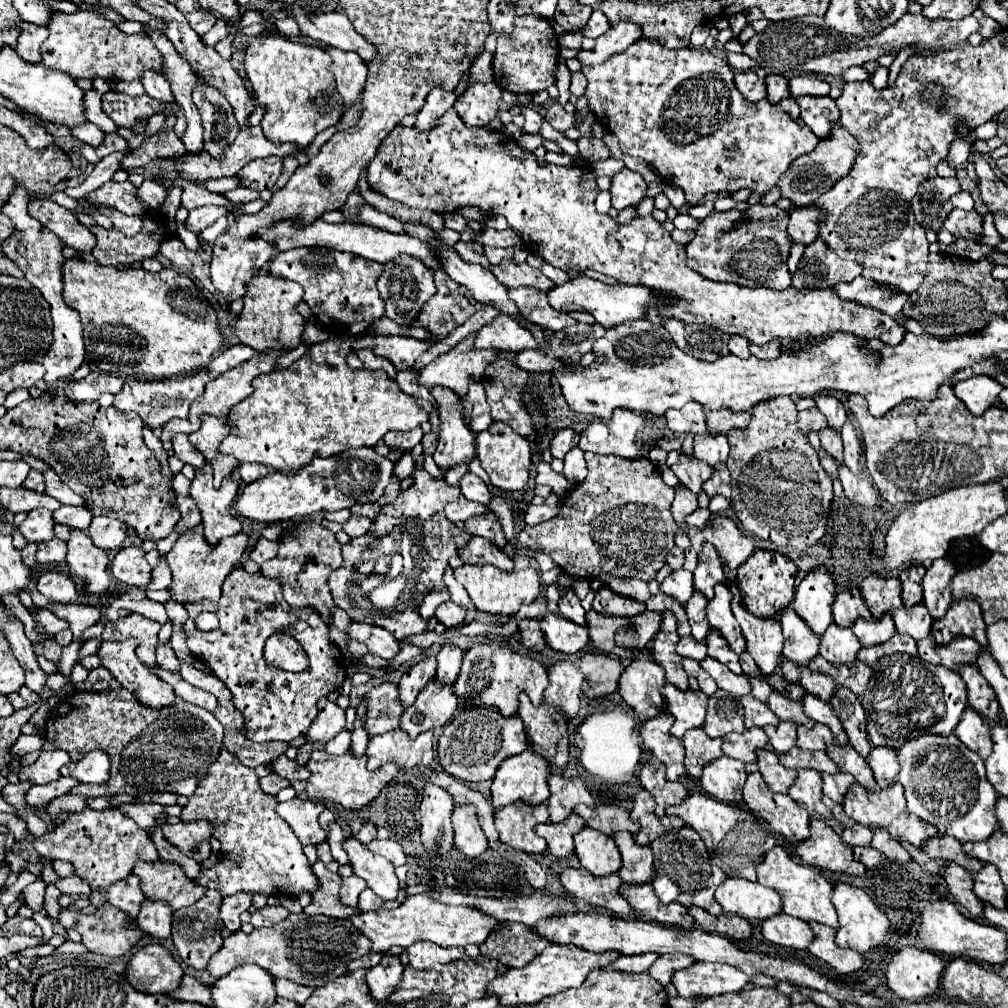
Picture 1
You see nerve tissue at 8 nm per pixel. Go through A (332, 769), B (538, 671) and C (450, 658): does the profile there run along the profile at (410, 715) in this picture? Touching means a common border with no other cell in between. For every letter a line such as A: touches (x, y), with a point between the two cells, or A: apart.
A: apart
B: touches (455, 692)
C: touches (442, 682)

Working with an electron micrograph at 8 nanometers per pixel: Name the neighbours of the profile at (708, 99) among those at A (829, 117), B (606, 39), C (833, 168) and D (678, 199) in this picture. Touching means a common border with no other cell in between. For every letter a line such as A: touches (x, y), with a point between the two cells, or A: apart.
A: touches (809, 128)
B: touches (613, 54)
C: touches (796, 159)
D: touches (680, 188)

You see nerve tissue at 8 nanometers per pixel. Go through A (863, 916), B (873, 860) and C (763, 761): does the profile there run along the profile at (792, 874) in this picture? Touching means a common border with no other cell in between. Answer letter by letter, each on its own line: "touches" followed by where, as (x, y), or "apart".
A: touches (834, 907)
B: apart
C: apart

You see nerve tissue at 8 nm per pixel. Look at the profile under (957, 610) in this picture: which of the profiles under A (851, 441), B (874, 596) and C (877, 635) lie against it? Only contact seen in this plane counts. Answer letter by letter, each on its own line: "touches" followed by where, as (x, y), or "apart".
A: apart
B: apart
C: apart

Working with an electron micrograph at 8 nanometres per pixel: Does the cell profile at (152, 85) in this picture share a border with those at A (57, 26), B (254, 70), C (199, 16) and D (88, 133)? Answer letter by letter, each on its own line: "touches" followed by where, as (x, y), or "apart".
A: touches (147, 69)
B: apart
C: apart
D: apart

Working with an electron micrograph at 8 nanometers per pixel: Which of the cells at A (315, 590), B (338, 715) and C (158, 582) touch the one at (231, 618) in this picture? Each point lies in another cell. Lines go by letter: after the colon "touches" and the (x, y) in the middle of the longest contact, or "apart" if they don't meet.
A: touches (290, 605)
B: touches (316, 715)
C: apart

